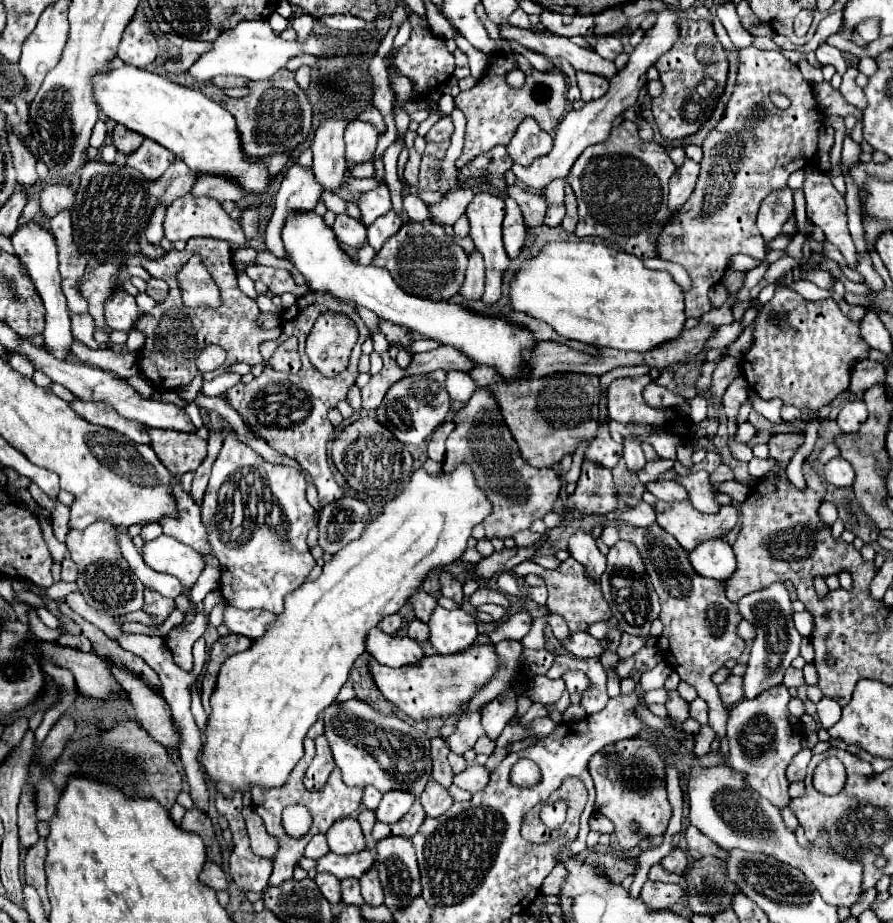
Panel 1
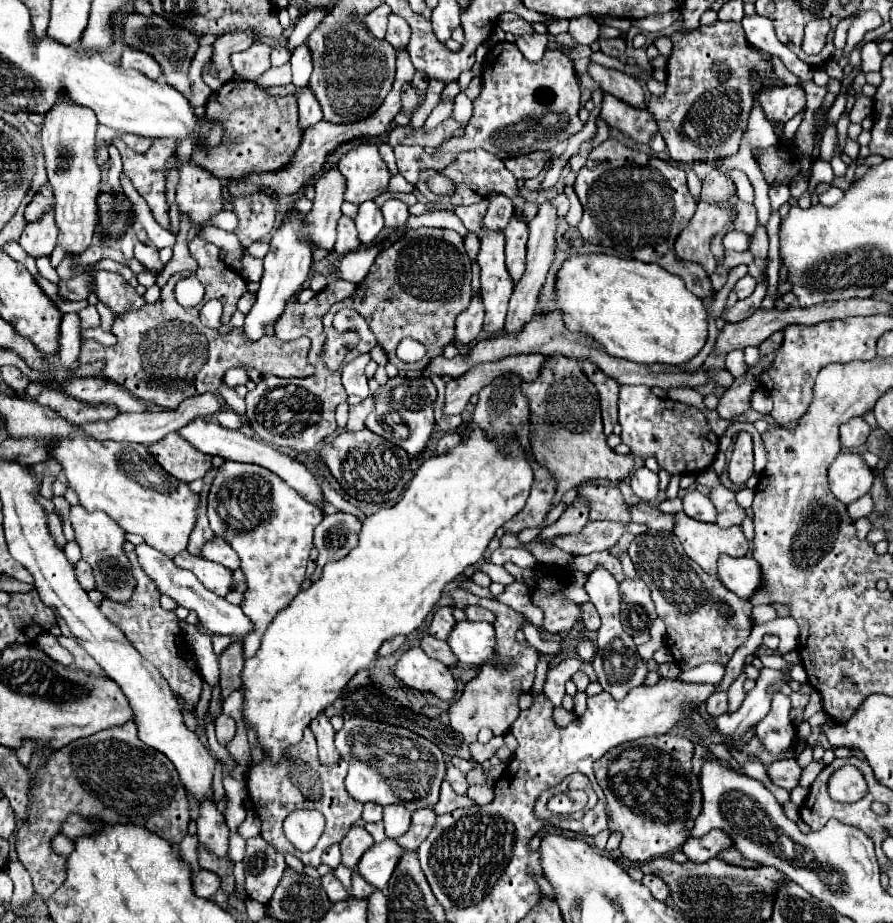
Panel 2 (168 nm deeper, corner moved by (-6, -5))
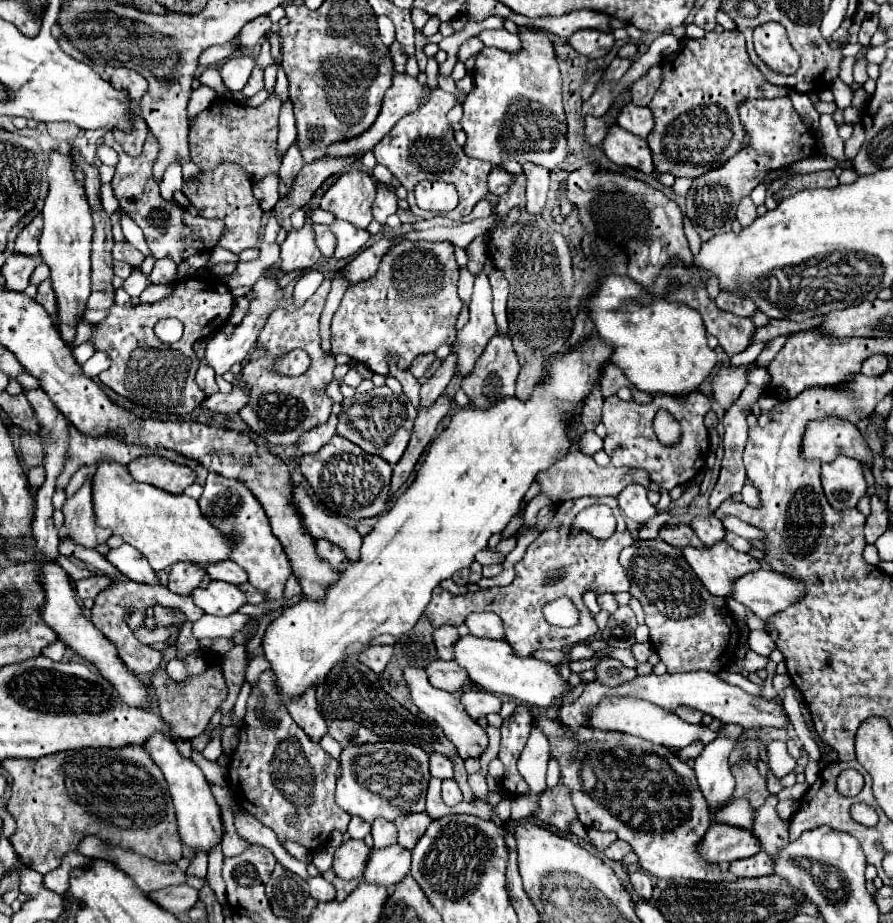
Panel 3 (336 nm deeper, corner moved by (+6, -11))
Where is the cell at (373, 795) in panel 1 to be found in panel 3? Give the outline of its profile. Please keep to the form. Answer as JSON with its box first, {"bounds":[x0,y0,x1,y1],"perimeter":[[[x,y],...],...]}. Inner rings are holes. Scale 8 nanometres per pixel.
{"bounds":[347,816,371,838],"perimeter":[[[357,816],[351,818],[349,830],[347,830],[347,834],[349,834],[351,838],[365,838],[369,832],[371,832],[371,824],[369,824],[369,822],[365,822],[365,820],[357,818]]]}

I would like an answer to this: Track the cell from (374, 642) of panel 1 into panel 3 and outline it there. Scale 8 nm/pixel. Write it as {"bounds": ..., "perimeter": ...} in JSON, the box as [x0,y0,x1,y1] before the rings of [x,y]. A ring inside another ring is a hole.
{"bounds":[405,668,489,760],"perimeter":[[[407,668],[407,670],[405,670],[405,680],[407,680],[409,688],[411,688],[411,696],[413,696],[415,706],[443,728],[445,736],[455,744],[459,756],[461,756],[463,760],[467,760],[467,758],[481,758],[483,752],[485,752],[487,746],[489,746],[489,738],[487,738],[485,730],[465,712],[465,706],[459,702],[459,698],[457,698],[455,694],[445,692],[445,690],[433,688],[433,686],[429,684],[429,680],[427,680],[425,670]]]}

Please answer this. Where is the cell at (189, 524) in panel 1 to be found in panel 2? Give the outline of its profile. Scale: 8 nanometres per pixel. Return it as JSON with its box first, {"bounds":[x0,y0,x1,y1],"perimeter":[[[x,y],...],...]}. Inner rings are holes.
{"bounds":[201,536,239,570],"perimeter":[[[215,536],[213,540],[205,542],[205,546],[201,546],[201,556],[213,562],[223,564],[229,570],[237,570],[239,568],[239,556],[235,554],[235,550],[219,536]]]}

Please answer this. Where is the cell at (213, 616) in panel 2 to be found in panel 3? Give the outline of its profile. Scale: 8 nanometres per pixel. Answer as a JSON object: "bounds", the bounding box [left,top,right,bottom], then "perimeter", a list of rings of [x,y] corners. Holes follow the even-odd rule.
{"bounds":[105,544,157,586],"perimeter":[[[121,544],[119,548],[111,548],[105,558],[129,580],[139,582],[139,584],[149,584],[149,586],[157,586],[157,574],[153,572],[153,568],[149,568],[149,562],[145,560],[145,556],[141,556],[141,552],[137,552],[133,546],[129,544]]]}

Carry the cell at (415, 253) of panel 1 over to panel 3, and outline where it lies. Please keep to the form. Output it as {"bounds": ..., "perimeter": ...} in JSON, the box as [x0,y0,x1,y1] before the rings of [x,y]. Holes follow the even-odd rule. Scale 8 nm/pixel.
{"bounds":[331,246,463,376],"perimeter":[[[397,246],[391,248],[391,250],[385,254],[385,258],[383,258],[383,262],[381,262],[381,268],[377,270],[377,274],[375,274],[373,278],[369,278],[369,280],[365,280],[365,282],[361,282],[361,284],[355,284],[353,288],[349,288],[349,290],[345,292],[345,296],[343,296],[343,300],[341,300],[341,306],[337,308],[337,312],[335,312],[335,316],[333,316],[333,324],[331,324],[331,332],[333,332],[333,338],[331,338],[331,342],[333,342],[333,354],[347,354],[351,360],[357,358],[357,362],[369,366],[373,372],[381,372],[383,376],[387,376],[387,372],[389,372],[387,354],[397,354],[397,368],[407,370],[409,364],[411,364],[419,354],[435,352],[439,344],[449,344],[449,346],[451,346],[453,340],[455,340],[455,334],[457,334],[457,332],[455,332],[455,322],[457,322],[457,316],[459,316],[459,312],[461,312],[461,308],[463,308],[463,304],[461,304],[461,300],[459,300],[459,296],[457,296],[457,280],[459,280],[459,268],[457,268],[457,266],[455,266],[455,268],[451,268],[451,266],[441,268],[441,266],[437,266],[437,262],[435,262],[431,256],[421,256],[421,250],[419,250],[419,258],[411,258],[411,252],[409,252],[407,248],[401,248],[401,252],[399,252]]]}

